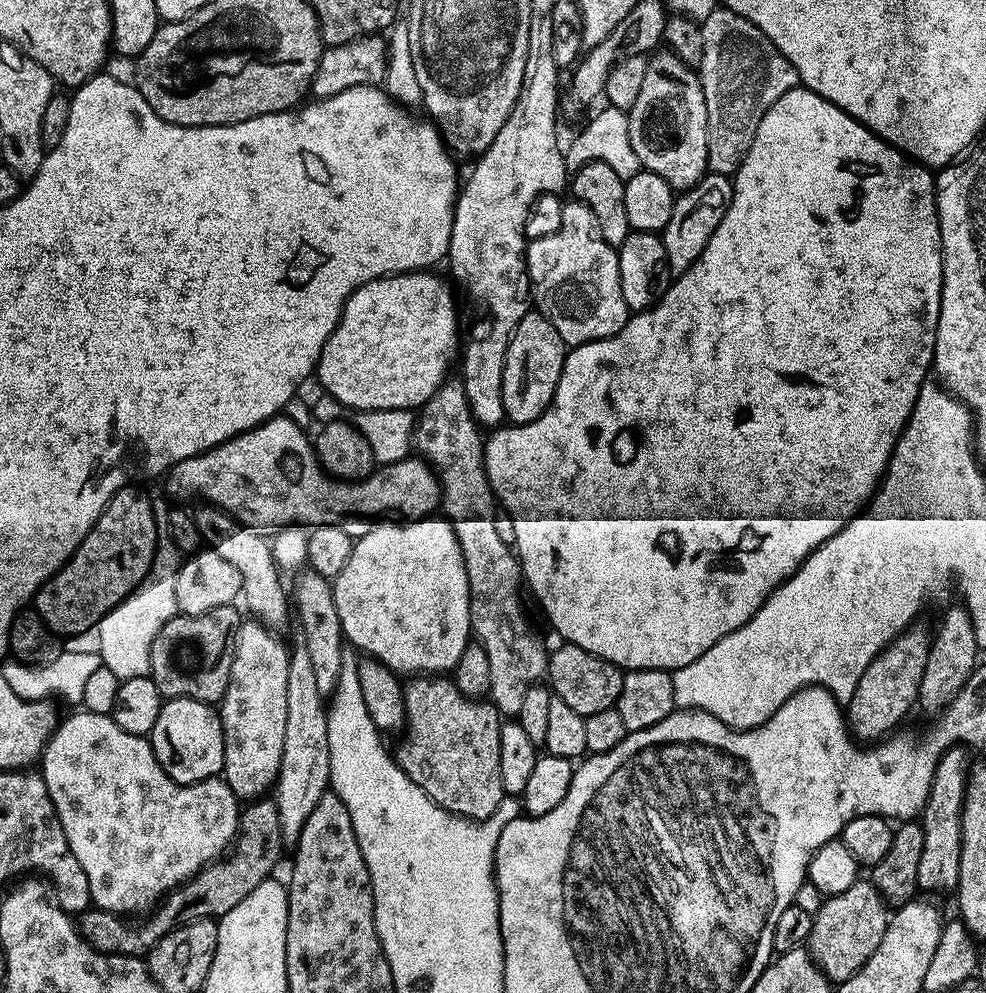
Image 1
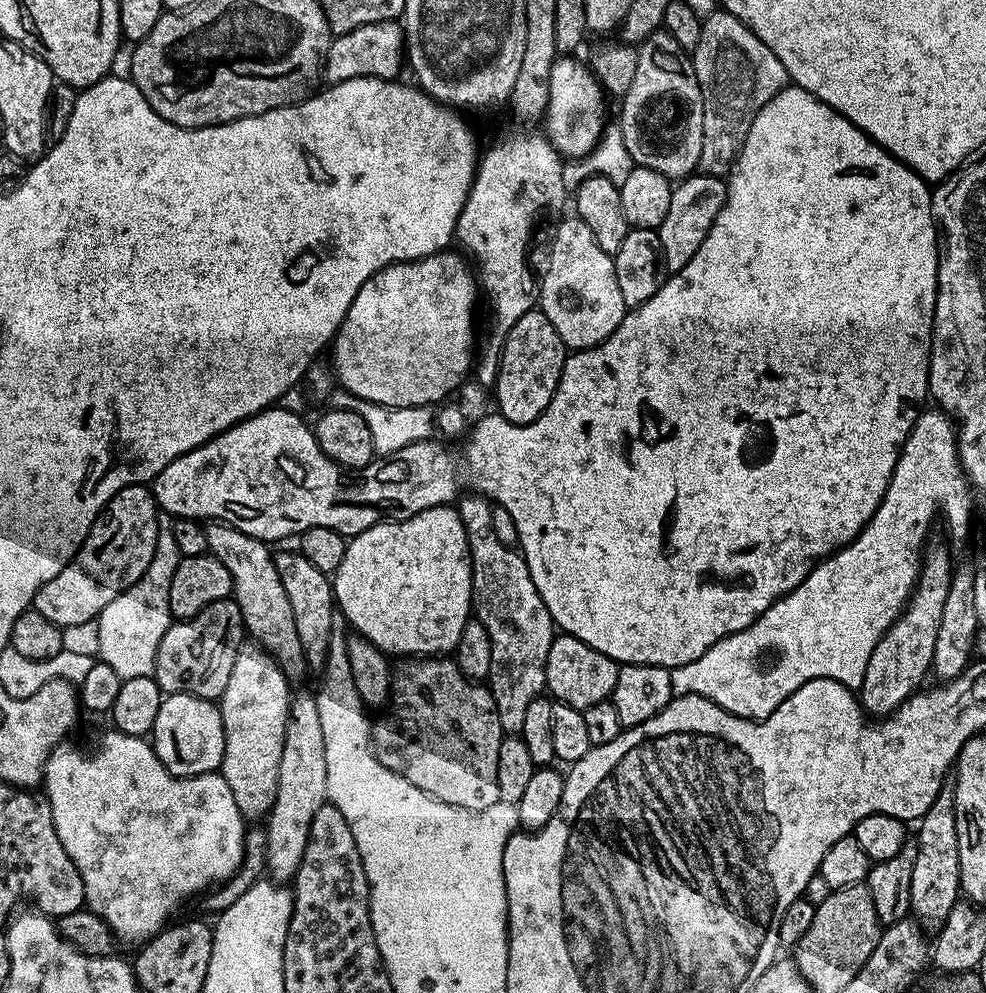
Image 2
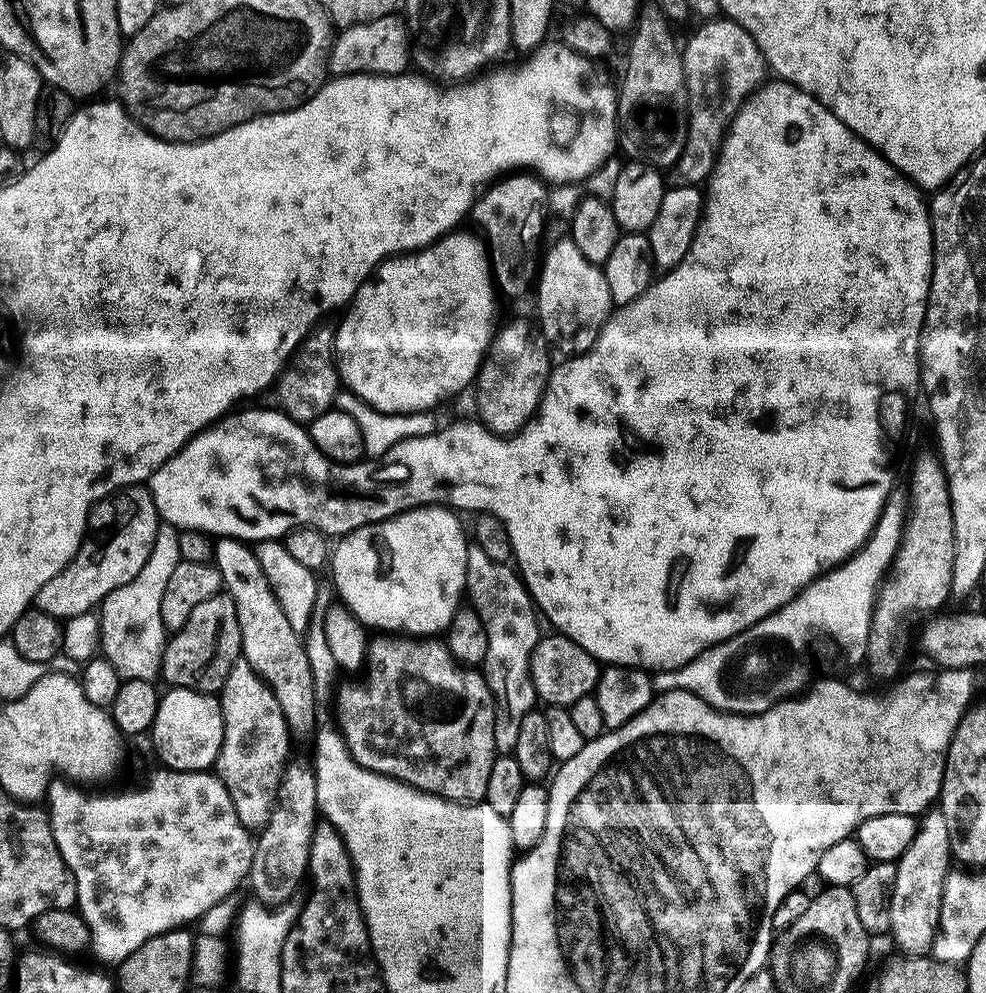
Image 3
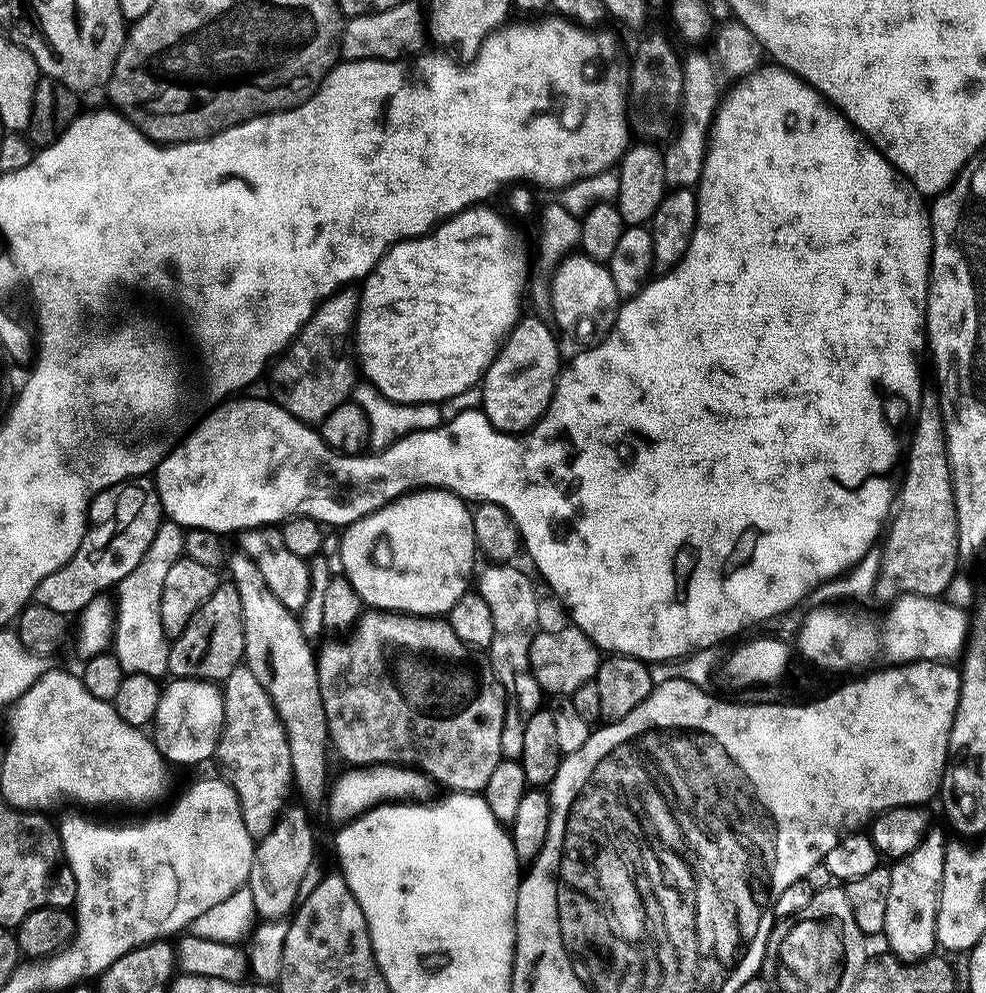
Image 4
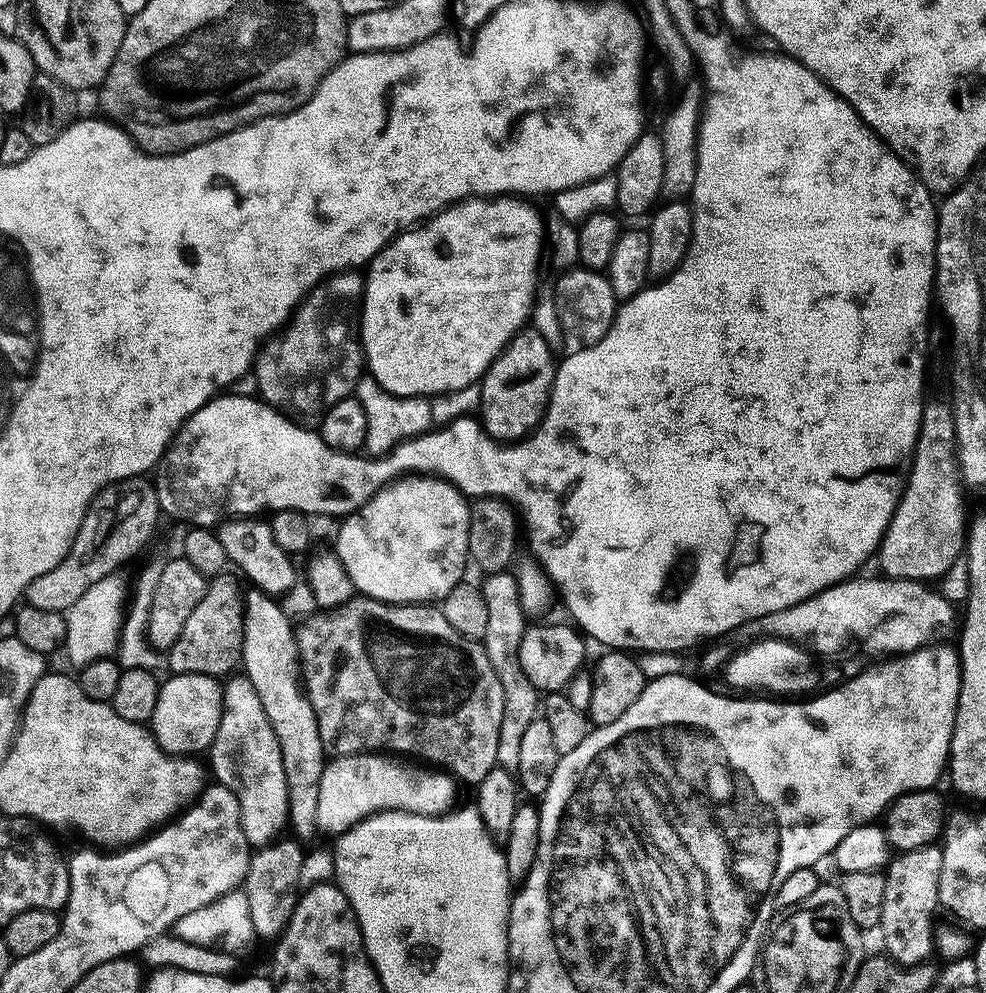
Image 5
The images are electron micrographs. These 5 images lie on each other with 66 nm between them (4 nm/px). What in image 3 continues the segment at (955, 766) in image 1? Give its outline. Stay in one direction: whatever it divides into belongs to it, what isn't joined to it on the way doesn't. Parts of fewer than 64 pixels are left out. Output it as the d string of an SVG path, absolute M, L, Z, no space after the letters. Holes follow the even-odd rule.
M929 810L919 817L916 836L910 846L895 861L896 877L892 887L890 906L891 939L896 939L903 953L908 956L927 956L936 941L940 927L940 907L944 883L954 857L950 846L950 830L946 830L946 818L938 810Z

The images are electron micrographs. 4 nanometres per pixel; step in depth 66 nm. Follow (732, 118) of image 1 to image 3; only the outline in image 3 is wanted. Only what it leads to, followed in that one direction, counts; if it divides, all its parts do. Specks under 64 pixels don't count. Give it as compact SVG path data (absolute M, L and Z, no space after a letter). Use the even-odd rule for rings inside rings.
M708 18L682 48L684 73L688 83L688 137L684 140L684 150L674 165L683 183L700 186L712 175L720 146L729 131L734 106L724 93L724 72L740 72L741 97L747 98L765 83L770 69L764 60L762 50L744 27L727 18Z

